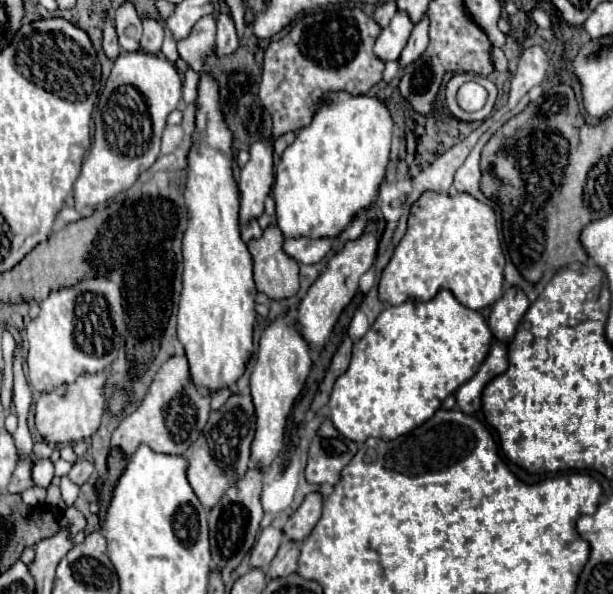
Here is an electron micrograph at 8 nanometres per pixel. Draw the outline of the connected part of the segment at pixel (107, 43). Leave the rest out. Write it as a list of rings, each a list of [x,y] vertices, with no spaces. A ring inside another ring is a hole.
[[[105,18],[105,30],[103,30],[103,52],[107,58],[117,58],[119,56],[119,42],[117,34],[113,28],[113,22]]]

